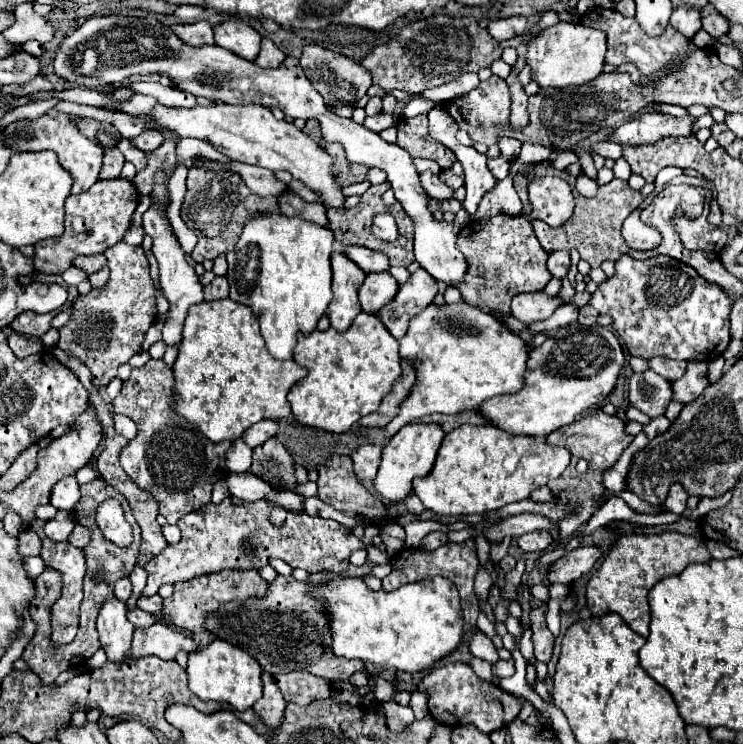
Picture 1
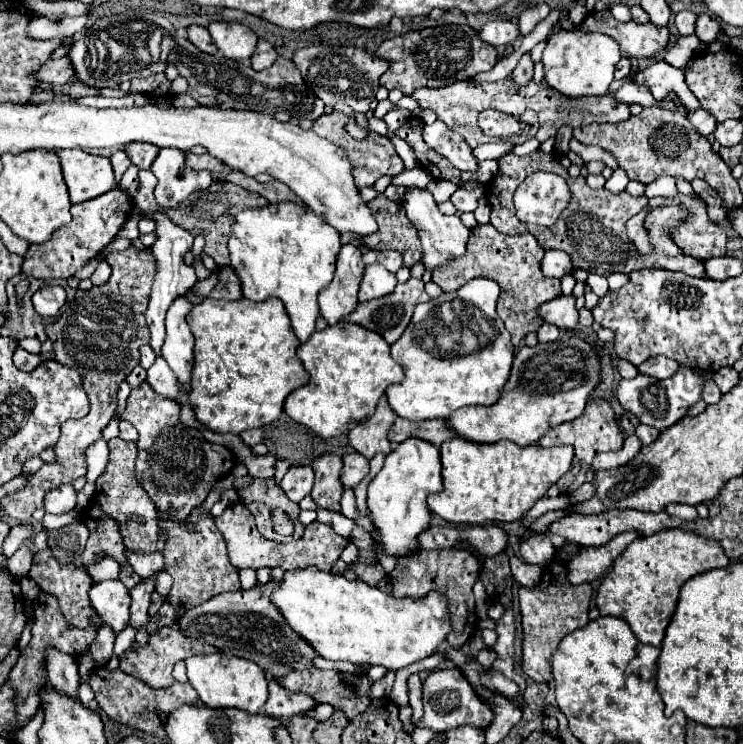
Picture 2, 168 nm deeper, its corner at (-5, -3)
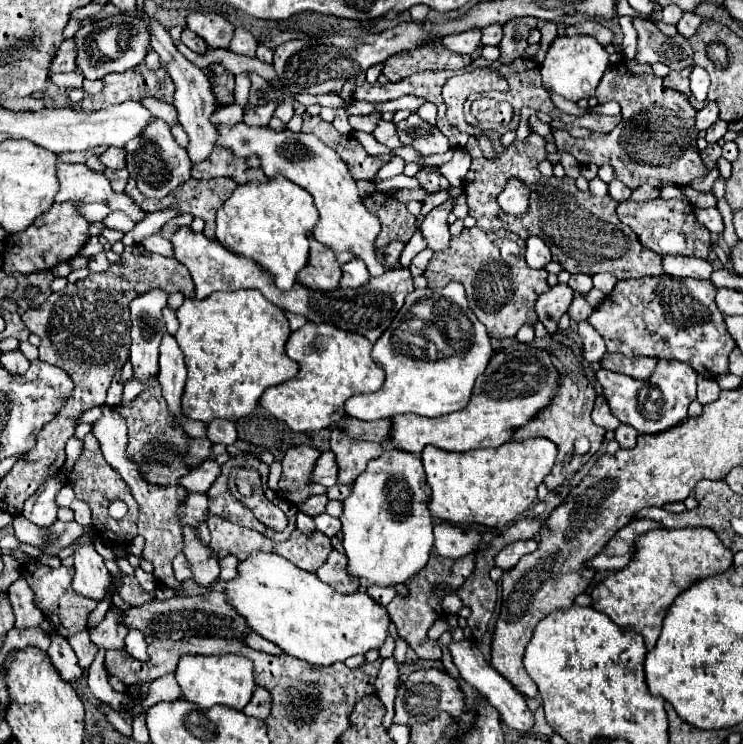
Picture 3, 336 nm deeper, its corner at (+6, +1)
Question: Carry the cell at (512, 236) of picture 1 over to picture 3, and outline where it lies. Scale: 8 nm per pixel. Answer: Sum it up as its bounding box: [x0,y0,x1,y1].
[424,229,550,339]

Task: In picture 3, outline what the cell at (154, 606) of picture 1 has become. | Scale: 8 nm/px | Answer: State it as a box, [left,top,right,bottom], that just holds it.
[118,573,154,607]

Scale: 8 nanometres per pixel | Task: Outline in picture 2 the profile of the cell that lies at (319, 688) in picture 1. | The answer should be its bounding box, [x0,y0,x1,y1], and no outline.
[263,679,315,719]

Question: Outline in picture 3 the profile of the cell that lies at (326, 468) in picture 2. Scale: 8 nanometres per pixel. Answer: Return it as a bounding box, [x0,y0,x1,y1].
[280,445,320,491]

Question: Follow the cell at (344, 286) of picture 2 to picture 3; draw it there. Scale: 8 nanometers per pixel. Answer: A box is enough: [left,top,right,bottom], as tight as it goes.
[298,239,342,291]

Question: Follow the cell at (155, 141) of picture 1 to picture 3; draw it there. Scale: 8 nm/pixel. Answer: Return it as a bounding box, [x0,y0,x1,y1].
[100,147,126,169]

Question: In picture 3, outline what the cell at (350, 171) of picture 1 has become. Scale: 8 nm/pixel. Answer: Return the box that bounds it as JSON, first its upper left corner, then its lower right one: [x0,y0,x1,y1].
[301,113,390,181]

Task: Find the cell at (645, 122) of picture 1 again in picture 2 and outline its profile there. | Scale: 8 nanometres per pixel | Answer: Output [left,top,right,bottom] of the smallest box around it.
[687,109,717,137]

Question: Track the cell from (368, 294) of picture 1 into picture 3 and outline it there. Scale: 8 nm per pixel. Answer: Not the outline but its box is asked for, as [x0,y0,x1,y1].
[340,259,370,289]

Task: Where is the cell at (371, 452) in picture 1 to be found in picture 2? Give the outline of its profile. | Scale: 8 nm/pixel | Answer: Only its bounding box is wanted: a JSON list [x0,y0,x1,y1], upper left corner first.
[341,453,369,487]

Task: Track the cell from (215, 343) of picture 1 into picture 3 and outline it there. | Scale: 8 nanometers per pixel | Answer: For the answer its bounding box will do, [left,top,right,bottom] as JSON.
[176,289,298,421]

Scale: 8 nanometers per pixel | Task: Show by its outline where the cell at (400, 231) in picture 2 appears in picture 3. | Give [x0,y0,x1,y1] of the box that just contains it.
[364,193,416,249]

